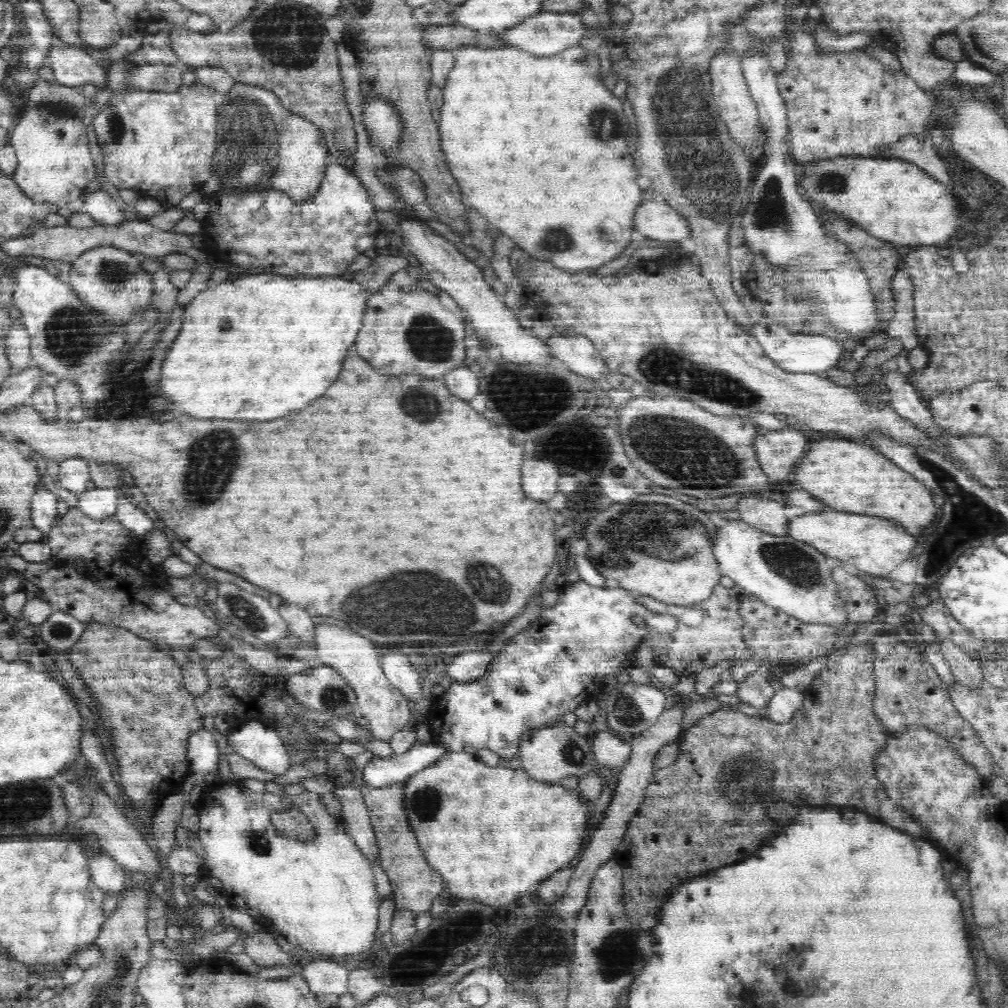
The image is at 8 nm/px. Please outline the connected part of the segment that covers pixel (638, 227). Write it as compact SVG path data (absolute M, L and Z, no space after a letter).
M651 198L637 206L634 229L646 238L662 242L682 241L691 234L690 222L675 207Z

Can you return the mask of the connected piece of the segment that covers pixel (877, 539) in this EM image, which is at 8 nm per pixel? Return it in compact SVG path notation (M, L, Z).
M832 509L798 515L788 522L787 535L794 540L807 542L822 554L838 558L844 564L852 564L862 574L874 574L876 577L884 578L908 557L914 556L912 549L917 541L917 536L908 534L895 519L838 512Z

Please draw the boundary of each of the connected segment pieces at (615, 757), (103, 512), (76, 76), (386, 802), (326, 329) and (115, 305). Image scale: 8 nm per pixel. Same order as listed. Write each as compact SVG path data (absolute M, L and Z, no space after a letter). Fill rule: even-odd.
M611 730L592 731L589 739L597 767L622 768L630 758L631 743Z
M94 488L78 493L77 508L94 520L114 517L118 506L118 492L114 488Z
M57 39L51 46L50 66L60 85L79 87L91 83L104 86L108 81L106 68L87 51L75 44Z
M396 782L394 786L386 788L372 788L365 783L360 786L362 798L370 815L370 825L374 831L374 837L378 846L378 859L390 885L396 910L407 908L418 916L420 912L430 911L434 900L442 894L444 881L438 872L431 869L426 859L422 857L422 851L418 847L418 839L412 833L408 825L408 815L404 811L403 786L405 782Z
M250 274L248 276L225 280L219 277L212 286L202 290L198 296L192 299L192 302L185 307L182 314L182 326L178 332L178 338L162 362L160 370L159 385L153 386L155 395L164 398L166 402L172 404L172 411L168 414L192 414L192 418L228 418L228 420L252 420L252 422L270 422L272 418L282 418L290 412L302 410L312 402L314 398L320 398L326 388L336 380L342 360L348 352L348 348L356 342L356 335L360 332L363 325L363 316L367 310L366 292L350 280L344 278L324 278L323 276L310 276L310 278L286 278L280 274Z
M98 246L86 250L71 263L69 274L71 289L79 295L87 308L99 310L99 314L103 314L107 322L119 322L126 326L128 322L132 322L132 318L138 318L138 314L152 305L152 273L142 269L140 260L132 253L110 246Z

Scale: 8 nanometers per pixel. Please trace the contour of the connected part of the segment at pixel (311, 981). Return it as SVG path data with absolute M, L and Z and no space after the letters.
M314 960L298 970L315 995L342 995L349 992L347 989L349 972L344 964L336 964L330 960Z

